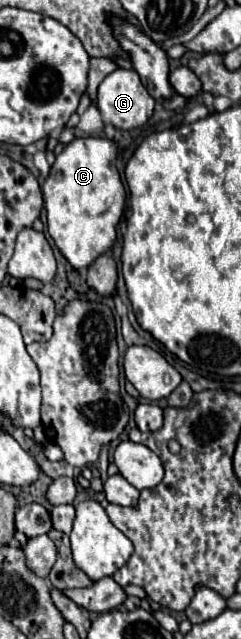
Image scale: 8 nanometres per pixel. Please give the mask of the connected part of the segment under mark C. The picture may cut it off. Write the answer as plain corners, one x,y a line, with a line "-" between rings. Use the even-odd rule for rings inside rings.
107,137
73,139
57,155
43,183
49,235
75,269
87,269
97,255
105,253
117,237
117,225
125,207
125,187
115,167
117,145

